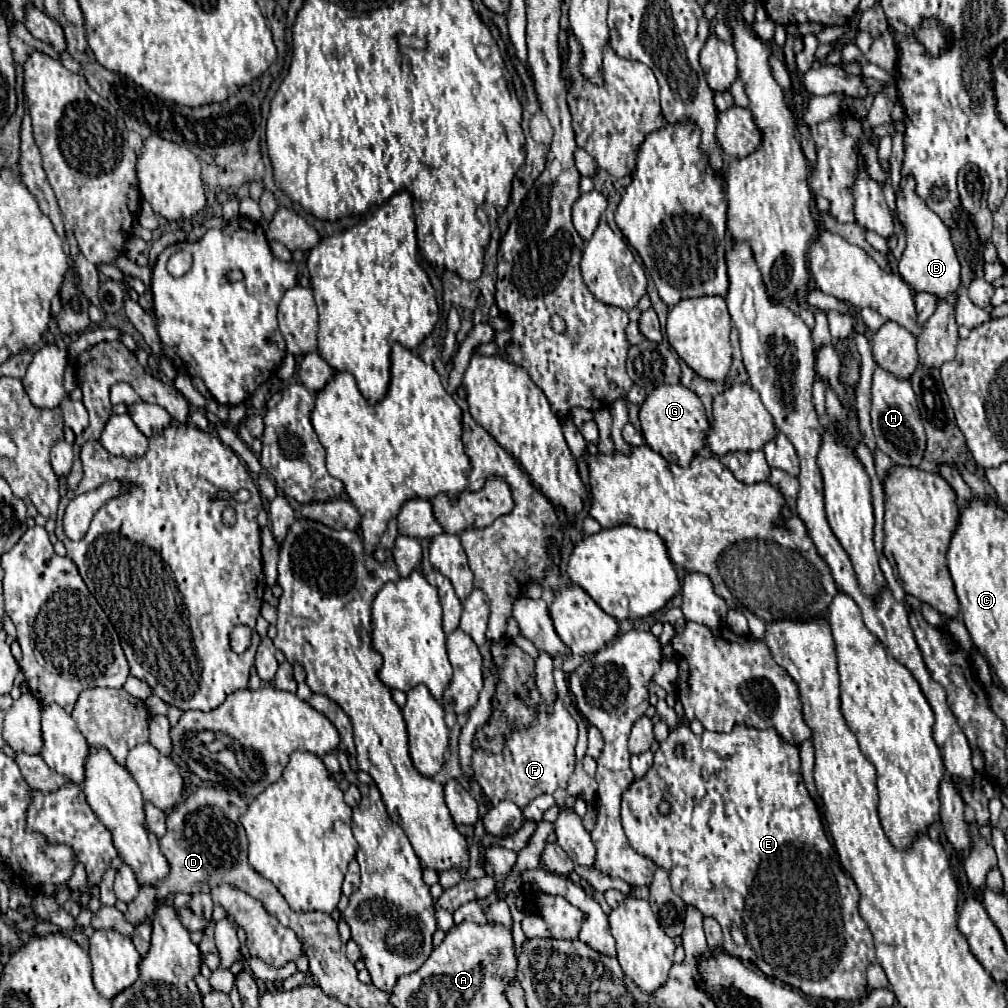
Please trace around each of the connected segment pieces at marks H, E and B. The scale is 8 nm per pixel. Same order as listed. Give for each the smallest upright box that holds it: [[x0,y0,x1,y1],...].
[[872,365,926,467],[622,725,876,1003],[894,175,960,299]]

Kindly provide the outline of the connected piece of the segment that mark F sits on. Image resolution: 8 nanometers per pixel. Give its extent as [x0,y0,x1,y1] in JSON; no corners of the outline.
[474,679,578,809]

